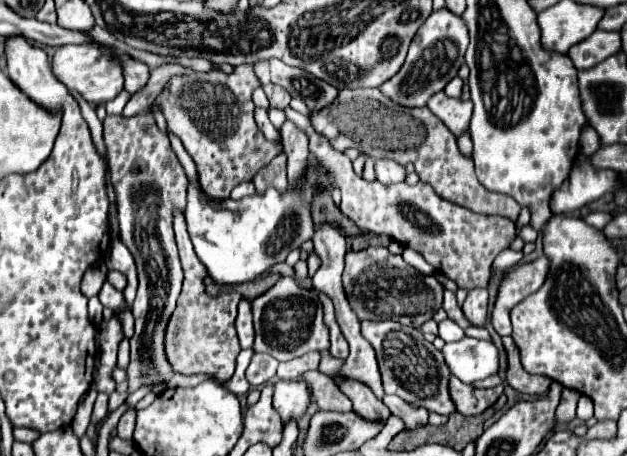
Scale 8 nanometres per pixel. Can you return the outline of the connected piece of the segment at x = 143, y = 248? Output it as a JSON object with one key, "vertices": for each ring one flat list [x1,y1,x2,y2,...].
{"vertices":[[151,113,131,119,123,119,121,115,107,115,103,121,103,135,111,165,111,183,117,193,121,239,131,251,139,273,139,289,133,303,135,335,131,339,131,363,127,369,129,393,133,393,143,383,155,381,159,377,169,379,173,375,169,363,163,357,161,341,183,283,183,269,177,255,171,211,175,207,185,209,187,175,169,145,169,137,157,127]]}

